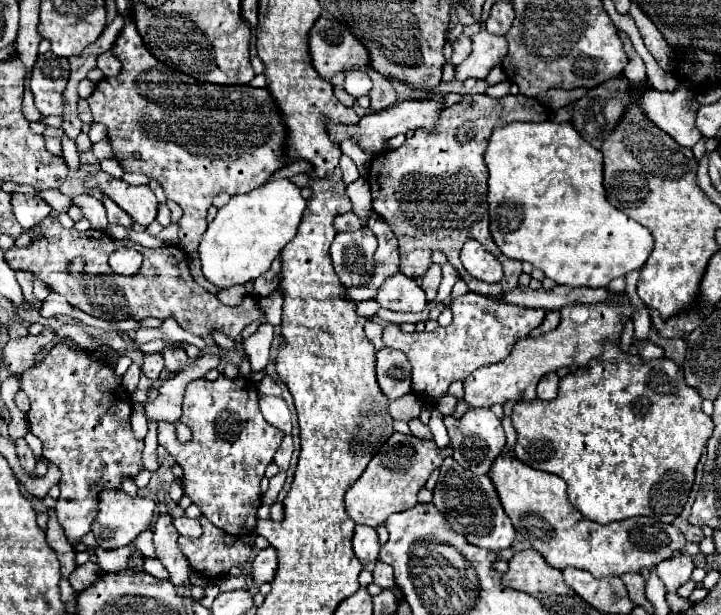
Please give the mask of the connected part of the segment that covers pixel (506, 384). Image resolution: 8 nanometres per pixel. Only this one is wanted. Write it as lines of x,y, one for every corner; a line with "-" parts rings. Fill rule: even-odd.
628,302
624,306
588,304
586,310
590,312
590,316
584,324
576,324
570,318
570,310
572,308
568,308
568,306
564,306
560,310
562,320
560,320
556,330
542,334
538,338
518,340
506,360
472,372
472,376
468,376
464,380
464,398
462,400
468,404
468,408
470,410
472,408
490,408
492,404
504,404
508,400
532,400
532,398
536,398
536,384
544,374
554,372
562,366
586,366
592,358
600,356
602,342
606,338
612,338
612,340
620,338
622,320
626,316
628,318
632,316

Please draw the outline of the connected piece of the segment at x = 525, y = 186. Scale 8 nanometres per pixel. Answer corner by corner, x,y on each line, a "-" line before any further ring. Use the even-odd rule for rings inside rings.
516,122
496,128
488,140
484,162
490,172
490,232
496,246
508,258
528,260
556,284
590,288
608,286
610,280
640,268
648,260
654,246
652,234
606,200
602,152
592,148
576,132
572,122

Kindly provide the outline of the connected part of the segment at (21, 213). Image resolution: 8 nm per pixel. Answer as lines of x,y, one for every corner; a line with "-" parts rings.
16,192
12,194
12,212
24,230
40,224
50,214
50,210
52,208
38,196
16,194

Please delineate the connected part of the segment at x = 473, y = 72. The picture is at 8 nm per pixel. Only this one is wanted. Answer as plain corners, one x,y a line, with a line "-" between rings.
482,28
472,36
472,54
456,66
456,78
486,78
494,66
500,66
508,52
508,42
500,34
492,34

